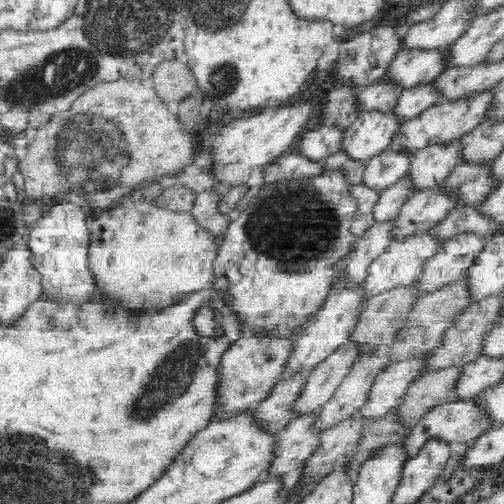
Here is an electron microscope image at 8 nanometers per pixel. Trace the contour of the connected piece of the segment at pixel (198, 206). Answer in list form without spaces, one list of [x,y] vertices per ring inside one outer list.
[[[200,192],[192,208],[192,214],[205,228],[208,228],[217,237],[224,237],[232,220],[220,211],[221,193]]]

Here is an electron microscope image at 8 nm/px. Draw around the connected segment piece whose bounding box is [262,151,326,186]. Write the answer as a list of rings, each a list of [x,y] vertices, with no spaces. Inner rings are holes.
[[[286,152],[280,155],[280,158],[277,158],[272,169],[266,168],[265,182],[262,183],[262,186],[290,177],[316,176],[325,170],[326,163],[322,159],[312,159],[306,153]]]

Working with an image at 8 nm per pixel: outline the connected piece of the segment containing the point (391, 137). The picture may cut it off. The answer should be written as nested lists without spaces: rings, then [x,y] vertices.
[[[363,110],[356,122],[345,128],[342,149],[346,149],[354,159],[367,162],[392,147],[404,121],[394,111]]]

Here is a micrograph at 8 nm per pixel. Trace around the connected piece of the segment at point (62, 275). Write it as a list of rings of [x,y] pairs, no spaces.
[[[60,202],[50,210],[48,216],[38,220],[38,226],[34,226],[28,234],[27,246],[33,255],[33,266],[41,274],[42,288],[44,295],[49,300],[82,302],[91,297],[91,294],[98,292],[98,283],[96,275],[92,273],[89,264],[89,249],[91,246],[92,235],[86,226],[89,222],[86,216],[86,210],[80,206],[74,206],[71,203]]]

